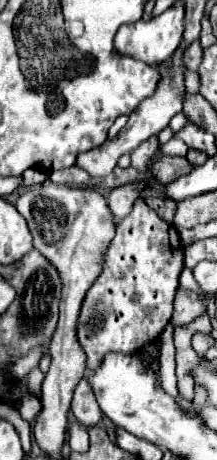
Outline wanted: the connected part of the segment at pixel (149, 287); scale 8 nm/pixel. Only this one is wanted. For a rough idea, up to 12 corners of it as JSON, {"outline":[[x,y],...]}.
{"outline":[[143,200],[117,224],[79,318],[87,368],[173,314],[177,230]]}

